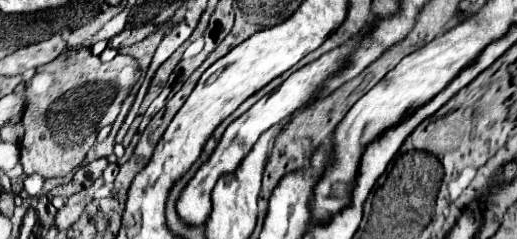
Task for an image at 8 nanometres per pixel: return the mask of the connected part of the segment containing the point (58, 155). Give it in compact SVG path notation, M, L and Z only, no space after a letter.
M78 48L62 54L34 78L34 82L38 82L44 74L48 76L48 80L44 80L46 84L28 82L26 110L22 114L26 132L20 144L20 164L24 166L24 174L54 178L66 176L80 166L86 152L94 146L98 130L116 120L124 98L130 94L138 76L130 76L132 72L126 72L126 68L134 64L138 62L132 56L122 54L104 64L90 52L90 48Z

